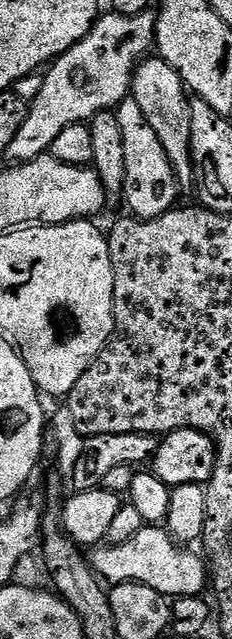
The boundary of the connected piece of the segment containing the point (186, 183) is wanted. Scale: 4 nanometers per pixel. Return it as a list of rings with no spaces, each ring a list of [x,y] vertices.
[[[147,58],[138,65],[134,72],[132,98],[144,110],[144,118],[148,118],[148,126],[156,130],[156,138],[160,138],[160,146],[174,167],[174,175],[183,189],[193,189],[196,184],[194,163],[190,157],[190,100],[188,89],[182,83],[180,74],[168,66],[161,58]]]

